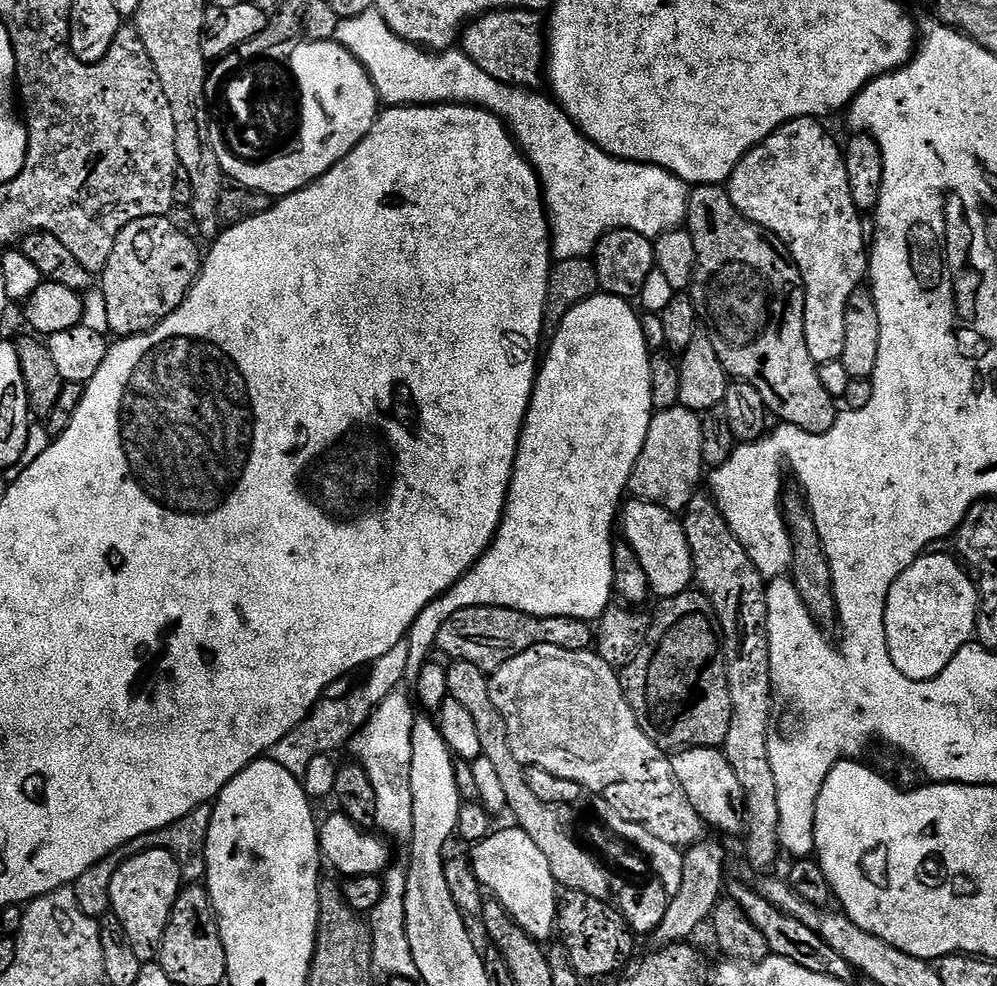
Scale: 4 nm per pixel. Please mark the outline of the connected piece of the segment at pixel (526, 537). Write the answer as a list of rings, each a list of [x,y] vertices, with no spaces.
[[[597,294],[597,295],[595,295],[595,296],[589,296],[589,297],[588,297],[588,299],[587,299],[587,300],[584,300],[584,301],[582,301],[582,302],[581,302],[581,303],[580,303],[580,304],[579,304],[579,305],[578,305],[578,306],[574,306],[574,307],[573,307],[573,308],[571,308],[571,309],[570,309],[570,311],[568,311],[568,313],[567,313],[567,314],[566,314],[566,318],[565,318],[565,319],[564,319],[564,320],[563,320],[563,321],[562,321],[562,323],[560,323],[560,326],[559,326],[559,328],[557,328],[557,329],[555,329],[555,332],[554,332],[554,335],[553,335],[553,336],[556,336],[556,337],[554,337],[554,338],[553,338],[553,340],[552,340],[552,345],[550,345],[550,346],[549,346],[549,348],[548,348],[548,353],[546,353],[546,352],[547,352],[547,348],[546,348],[546,351],[545,351],[545,352],[544,352],[544,353],[543,353],[543,356],[542,356],[542,359],[541,359],[541,360],[540,360],[540,361],[539,361],[539,364],[538,364],[538,371],[537,371],[537,373],[536,373],[536,384],[535,384],[535,385],[534,385],[534,387],[532,387],[532,397],[531,397],[531,398],[530,398],[530,402],[529,402],[529,403],[528,403],[528,413],[527,413],[527,414],[526,414],[526,418],[525,418],[525,419],[524,419],[524,425],[523,425],[523,426],[522,426],[522,430],[521,430],[521,431],[520,431],[520,441],[519,441],[519,442],[518,442],[518,450],[517,450],[517,451],[516,451],[516,457],[515,457],[515,458],[514,458],[514,466],[513,466],[513,467],[512,467],[512,481],[511,481],[511,482],[510,482],[510,486],[509,486],[509,487],[508,487],[508,503],[507,503],[507,504],[505,504],[505,505],[504,505],[504,517],[502,517],[502,519],[501,519],[501,520],[500,520],[500,525],[499,525],[499,526],[498,526],[498,530],[497,530],[497,531],[496,531],[496,537],[495,537],[495,538],[493,538],[493,539],[492,539],[492,545],[491,545],[491,546],[490,546],[490,547],[488,547],[488,549],[487,549],[487,550],[485,550],[485,551],[484,551],[484,552],[483,552],[483,553],[482,553],[482,554],[481,554],[481,555],[480,555],[480,557],[479,557],[479,558],[478,558],[478,562],[477,562],[477,563],[476,563],[476,565],[475,565],[475,566],[474,566],[474,567],[473,567],[473,568],[471,568],[471,570],[469,570],[469,572],[468,572],[468,573],[466,573],[466,575],[464,575],[464,577],[462,577],[462,579],[460,579],[460,581],[459,581],[459,582],[457,582],[457,583],[456,583],[456,584],[455,584],[455,585],[454,585],[454,586],[450,586],[450,590],[446,590],[446,591],[445,591],[445,592],[444,592],[444,593],[443,593],[443,594],[442,594],[442,595],[440,595],[440,596],[439,596],[439,598],[437,598],[437,600],[435,600],[435,601],[434,601],[434,602],[430,602],[430,603],[429,603],[429,604],[428,604],[428,605],[427,605],[427,606],[425,606],[425,607],[424,607],[424,608],[423,608],[423,609],[422,609],[422,611],[421,611],[421,612],[420,612],[420,613],[419,613],[419,614],[418,614],[418,618],[417,618],[417,619],[416,619],[416,621],[414,621],[414,622],[413,622],[413,624],[412,624],[412,628],[411,628],[411,629],[410,629],[410,631],[408,631],[408,635],[407,635],[407,638],[408,638],[408,640],[409,640],[409,644],[410,644],[410,658],[409,658],[409,665],[408,665],[408,666],[406,666],[406,672],[405,672],[405,676],[404,676],[404,679],[405,679],[405,681],[408,681],[408,682],[411,682],[411,680],[416,680],[416,696],[417,696],[417,697],[416,697],[416,696],[415,696],[415,699],[416,699],[416,700],[417,700],[417,701],[418,701],[418,704],[419,704],[419,700],[418,700],[418,699],[420,699],[420,704],[421,704],[421,706],[422,706],[422,707],[424,707],[424,708],[432,708],[432,710],[438,710],[438,709],[439,709],[439,708],[440,708],[440,707],[441,707],[441,706],[442,706],[442,702],[443,702],[443,701],[444,701],[444,700],[446,700],[446,699],[449,699],[449,694],[448,694],[448,670],[447,670],[447,667],[445,667],[445,665],[444,665],[444,664],[443,664],[443,663],[442,663],[442,664],[441,664],[441,665],[440,665],[440,664],[424,664],[424,663],[426,663],[426,662],[427,662],[427,660],[428,660],[428,655],[430,655],[430,654],[431,654],[431,652],[434,652],[434,641],[435,641],[435,639],[436,639],[436,635],[437,635],[437,634],[438,634],[438,630],[442,630],[442,625],[443,625],[443,623],[445,623],[445,622],[446,622],[446,621],[448,621],[448,619],[449,619],[449,618],[454,618],[454,614],[455,614],[455,613],[456,613],[456,612],[457,612],[457,611],[458,611],[458,610],[462,610],[462,609],[463,609],[463,608],[481,608],[481,607],[482,607],[482,606],[490,606],[490,607],[491,607],[491,608],[509,608],[509,609],[510,609],[510,610],[518,610],[518,611],[519,611],[519,612],[525,612],[525,613],[526,613],[526,614],[530,614],[530,615],[531,615],[531,616],[569,616],[569,617],[570,617],[570,618],[578,618],[578,619],[579,619],[579,620],[587,620],[587,621],[589,621],[589,622],[596,622],[596,621],[599,621],[599,618],[600,618],[600,615],[601,615],[601,614],[603,614],[603,613],[604,613],[604,611],[606,611],[606,609],[607,609],[607,608],[608,608],[608,606],[609,606],[609,604],[611,604],[611,603],[613,603],[613,600],[614,600],[614,589],[613,589],[613,586],[612,586],[612,583],[613,583],[613,582],[614,582],[614,566],[613,566],[613,565],[612,565],[612,546],[613,546],[613,543],[614,543],[614,537],[612,537],[612,523],[614,523],[614,522],[615,522],[615,520],[616,520],[616,523],[617,523],[617,520],[618,520],[618,513],[619,513],[619,512],[620,512],[620,511],[621,511],[621,508],[622,508],[622,501],[623,501],[623,500],[624,500],[624,499],[625,499],[625,496],[626,496],[626,493],[627,493],[627,492],[628,492],[628,479],[629,479],[629,478],[630,478],[630,474],[631,474],[631,473],[632,473],[632,471],[633,471],[633,470],[634,470],[634,462],[638,462],[638,454],[642,454],[642,442],[646,442],[646,430],[650,430],[650,422],[651,422],[651,421],[652,421],[652,418],[653,418],[653,415],[654,415],[654,409],[653,409],[653,407],[652,407],[652,399],[651,399],[651,398],[650,398],[650,349],[649,349],[649,348],[648,348],[648,347],[647,347],[647,346],[646,346],[646,338],[642,338],[642,326],[641,326],[641,325],[640,325],[640,316],[639,316],[639,315],[638,315],[638,312],[637,312],[637,309],[636,309],[636,308],[635,308],[635,310],[636,310],[636,312],[635,312],[635,310],[634,310],[634,309],[632,309],[632,308],[631,308],[631,307],[632,307],[632,306],[633,306],[633,305],[632,305],[632,304],[631,304],[631,303],[629,303],[629,301],[626,301],[626,300],[624,300],[624,299],[622,299],[622,298],[621,298],[621,297],[620,297],[620,296],[609,296],[609,295],[607,295],[607,294]]]

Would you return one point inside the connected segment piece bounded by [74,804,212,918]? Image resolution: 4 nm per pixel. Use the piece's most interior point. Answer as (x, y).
(186, 839)

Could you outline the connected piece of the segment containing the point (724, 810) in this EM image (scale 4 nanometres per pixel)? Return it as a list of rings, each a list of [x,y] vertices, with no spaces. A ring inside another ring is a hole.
[[[686,748],[677,751],[671,761],[678,786],[682,786],[690,806],[694,806],[705,825],[709,829],[721,828],[724,832],[743,833],[746,821],[742,786],[738,786],[738,778],[734,770],[730,770],[730,762],[723,751],[720,748]]]

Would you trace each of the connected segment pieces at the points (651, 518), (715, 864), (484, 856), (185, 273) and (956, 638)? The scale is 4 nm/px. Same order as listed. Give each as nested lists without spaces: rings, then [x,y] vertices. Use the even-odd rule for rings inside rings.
[[[632,498],[623,505],[622,524],[623,520],[623,539],[632,547],[634,554],[638,554],[638,562],[642,562],[642,570],[646,570],[651,595],[667,598],[689,591],[694,584],[692,555],[681,517],[675,512],[667,512],[662,506]]]
[[[705,838],[684,852],[682,862],[682,886],[671,893],[666,906],[666,918],[662,918],[662,926],[652,933],[650,940],[653,945],[678,944],[691,941],[692,935],[700,927],[709,923],[714,906],[722,899],[724,888],[724,848],[715,844],[711,838]]]
[[[519,826],[489,832],[486,839],[471,849],[470,863],[481,889],[488,888],[491,895],[505,908],[534,939],[547,942],[556,932],[556,902],[558,885],[550,874],[550,862],[538,845]]]
[[[168,216],[138,218],[118,234],[102,273],[104,316],[113,337],[140,336],[156,328],[188,297],[202,267],[197,241],[182,234]]]
[[[948,553],[946,555],[926,555],[920,562],[910,562],[910,564],[908,564],[908,570],[906,570],[906,572],[900,572],[900,574],[894,578],[894,584],[896,584],[896,586],[892,589],[890,602],[884,606],[884,608],[888,610],[888,618],[886,618],[886,624],[888,624],[886,632],[888,632],[888,638],[886,638],[886,636],[881,638],[884,650],[888,650],[888,652],[894,656],[896,666],[898,666],[904,674],[908,674],[908,676],[912,676],[912,678],[920,678],[922,682],[924,682],[924,680],[930,680],[934,674],[938,674],[938,672],[944,670],[948,658],[952,656],[952,652],[960,652],[960,642],[968,636],[968,632],[970,632],[970,628],[972,628],[974,602],[976,602],[976,600],[974,600],[974,578],[961,563],[959,565],[954,559],[956,558],[951,553]]]

